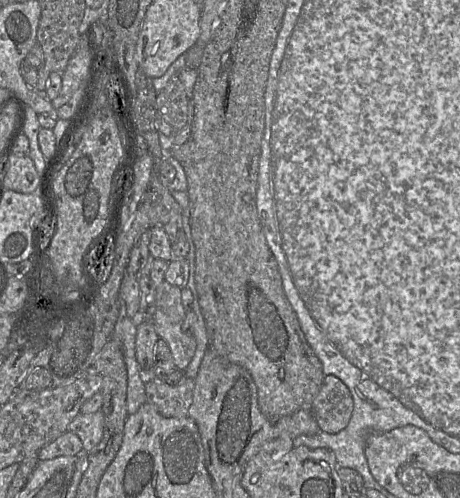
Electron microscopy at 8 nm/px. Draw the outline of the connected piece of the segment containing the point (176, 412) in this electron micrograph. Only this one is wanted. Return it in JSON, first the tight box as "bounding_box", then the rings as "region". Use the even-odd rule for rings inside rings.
{"bounding_box":[145,378,193,417],"region":[[[145,378],[147,402],[164,417],[186,417],[193,399],[193,379],[176,385]]]}

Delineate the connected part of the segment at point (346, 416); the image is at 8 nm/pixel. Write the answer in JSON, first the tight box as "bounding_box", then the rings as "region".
{"bounding_box":[310,375,353,433],"region":[[[324,375],[320,390],[310,408],[323,432],[338,433],[350,421],[353,399],[347,386],[333,375]]]}

